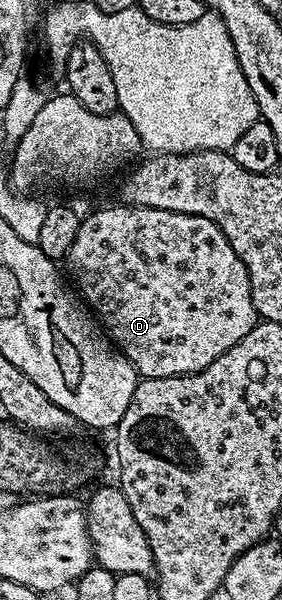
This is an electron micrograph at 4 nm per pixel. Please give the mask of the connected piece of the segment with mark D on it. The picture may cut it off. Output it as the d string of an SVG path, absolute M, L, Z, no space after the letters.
M117 204L82 217L80 231L64 258L74 276L73 288L105 326L106 336L134 364L139 378L199 373L224 351L236 347L260 320L252 303L248 271L216 223L176 211Z

